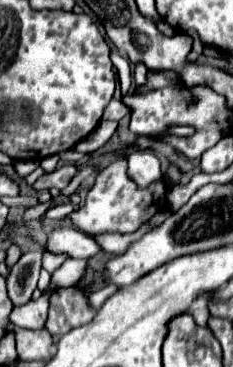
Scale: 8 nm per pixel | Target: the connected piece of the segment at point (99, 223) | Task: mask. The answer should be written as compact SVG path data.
M113 162L97 174L97 182L89 192L89 196L85 200L85 206L79 208L77 212L69 214L71 222L79 230L83 230L91 236L97 236L97 234L103 234L103 232L121 232L121 234L135 232L165 202L167 186L163 186L163 182L157 182L157 184L149 186L149 190L147 188L139 190L129 180L125 166L127 166L127 162Z

